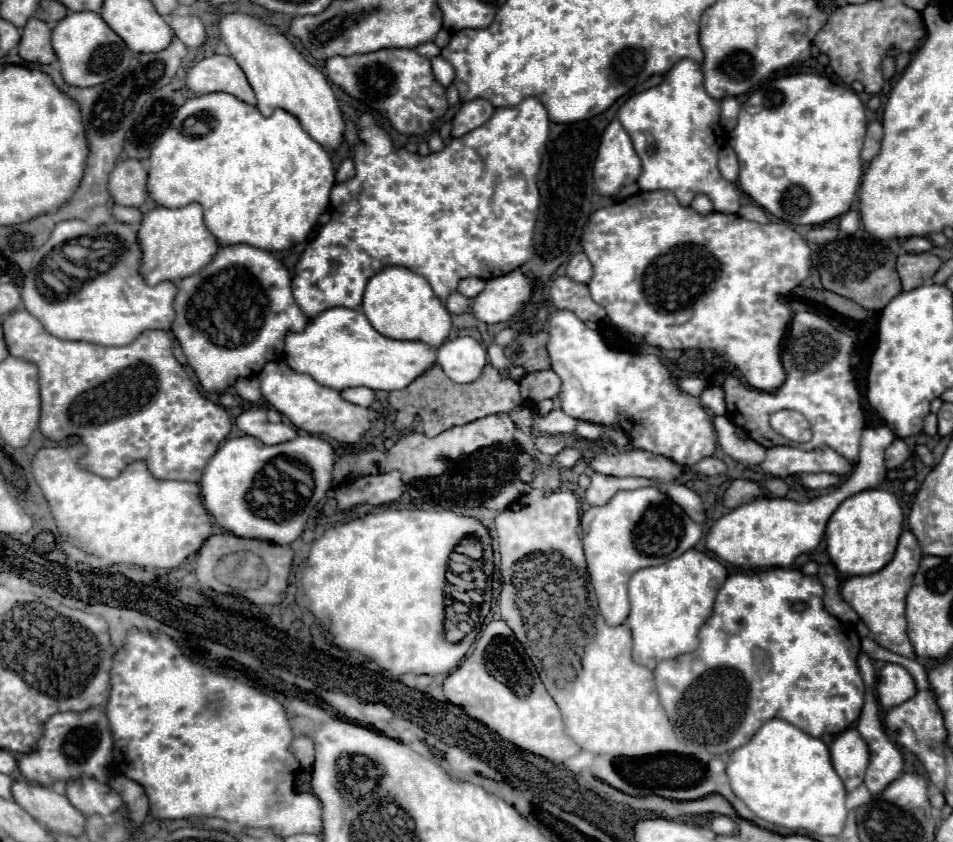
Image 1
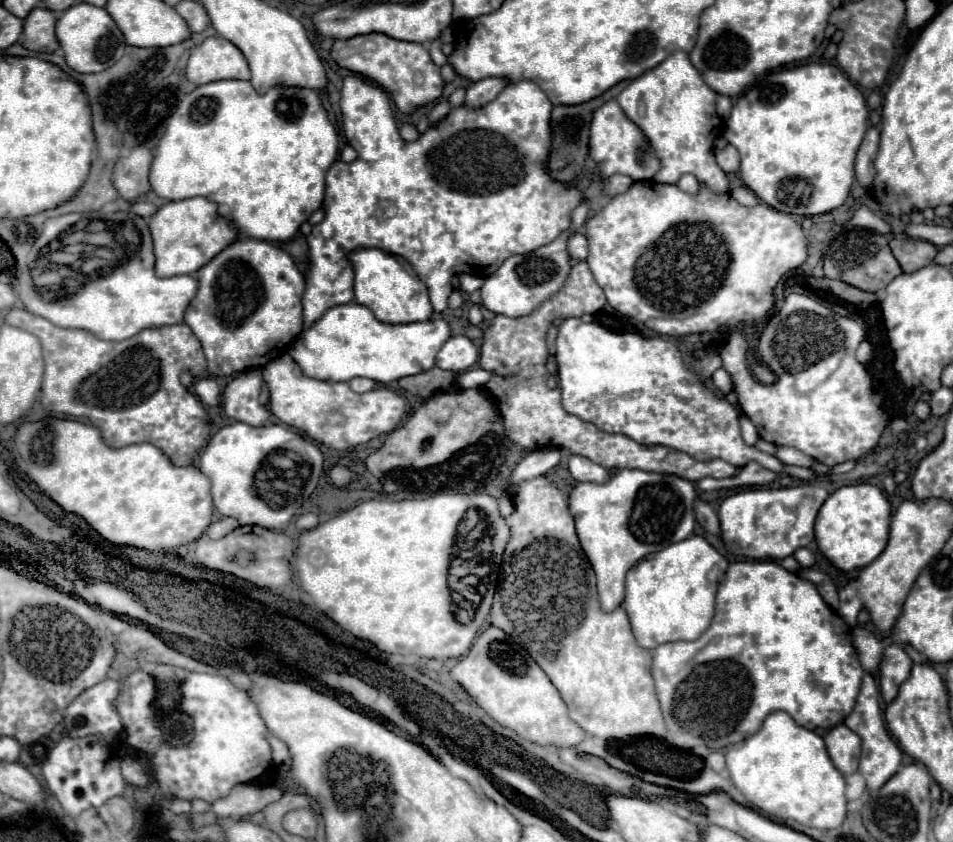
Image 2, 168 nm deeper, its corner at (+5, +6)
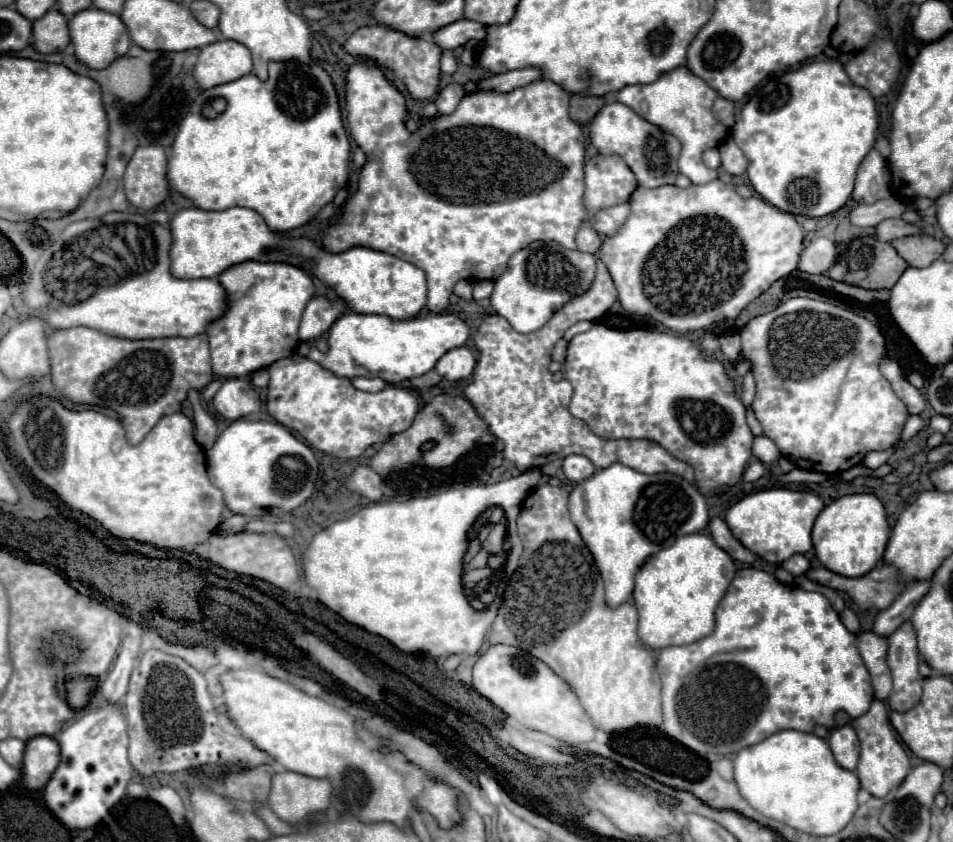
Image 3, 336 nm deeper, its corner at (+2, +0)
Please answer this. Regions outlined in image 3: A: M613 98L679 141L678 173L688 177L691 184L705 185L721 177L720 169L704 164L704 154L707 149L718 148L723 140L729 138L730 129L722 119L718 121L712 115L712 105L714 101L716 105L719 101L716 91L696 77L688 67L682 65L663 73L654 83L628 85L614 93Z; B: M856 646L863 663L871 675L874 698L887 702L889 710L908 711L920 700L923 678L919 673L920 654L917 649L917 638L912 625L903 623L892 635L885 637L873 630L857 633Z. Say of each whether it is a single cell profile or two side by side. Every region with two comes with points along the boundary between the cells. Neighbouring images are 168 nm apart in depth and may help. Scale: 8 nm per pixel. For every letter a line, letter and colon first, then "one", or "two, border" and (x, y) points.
A: one
B: two, border (887, 637), (885, 660), (892, 684), (887, 701)

